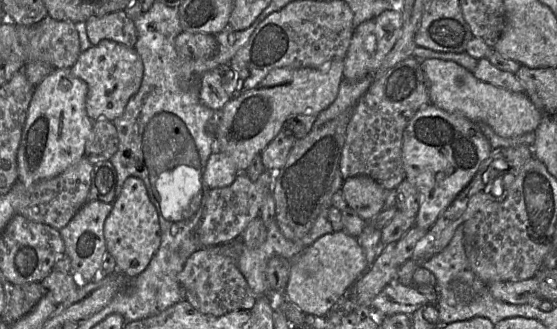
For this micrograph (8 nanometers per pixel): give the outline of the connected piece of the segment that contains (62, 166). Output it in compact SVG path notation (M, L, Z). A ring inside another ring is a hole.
M58 68L35 87L17 151L18 181L29 186L43 179L53 178L76 164L85 156L85 145L93 122L86 111L87 84L74 76L70 68Z

